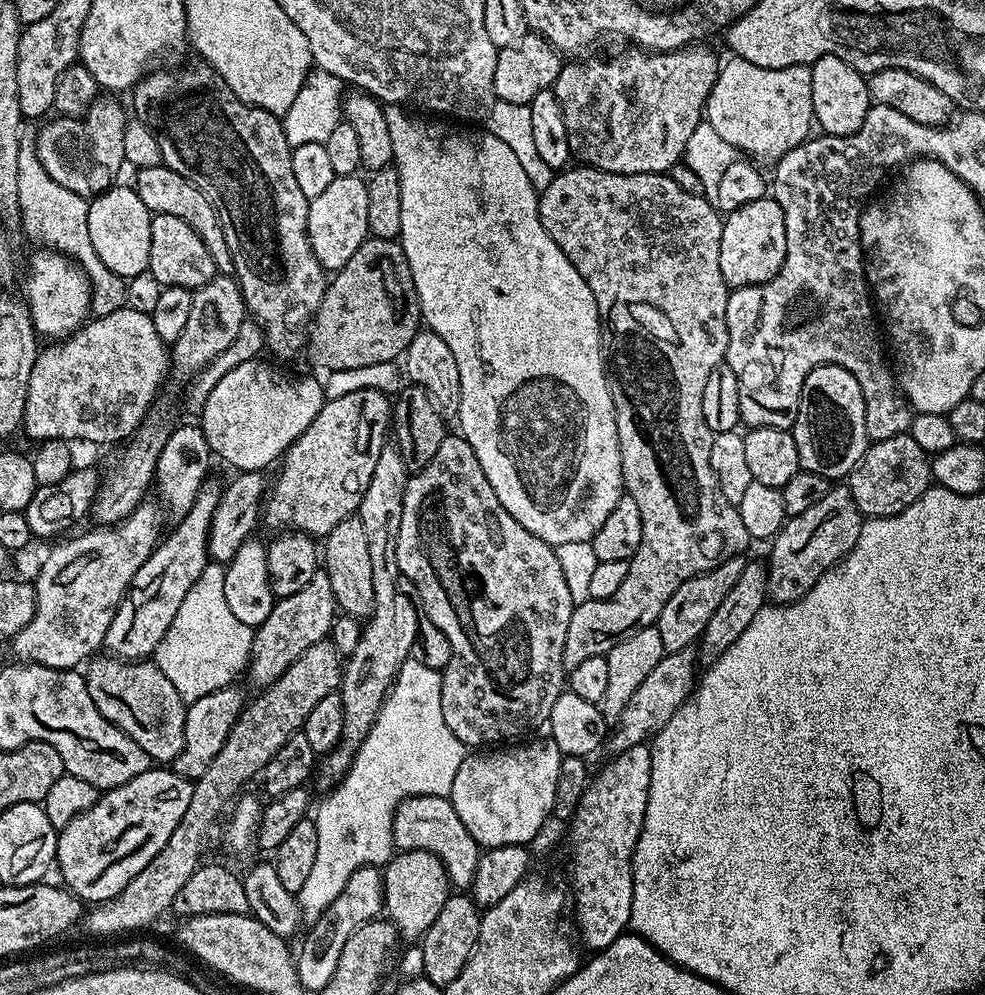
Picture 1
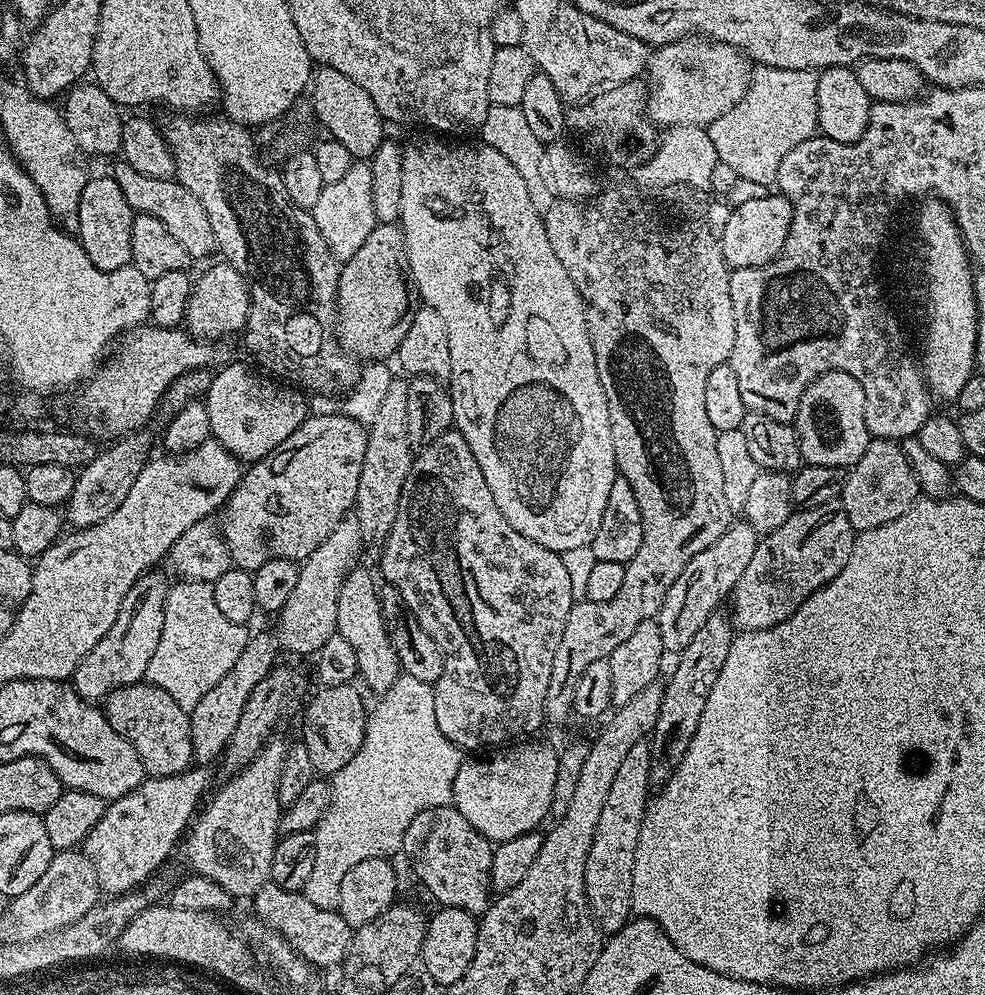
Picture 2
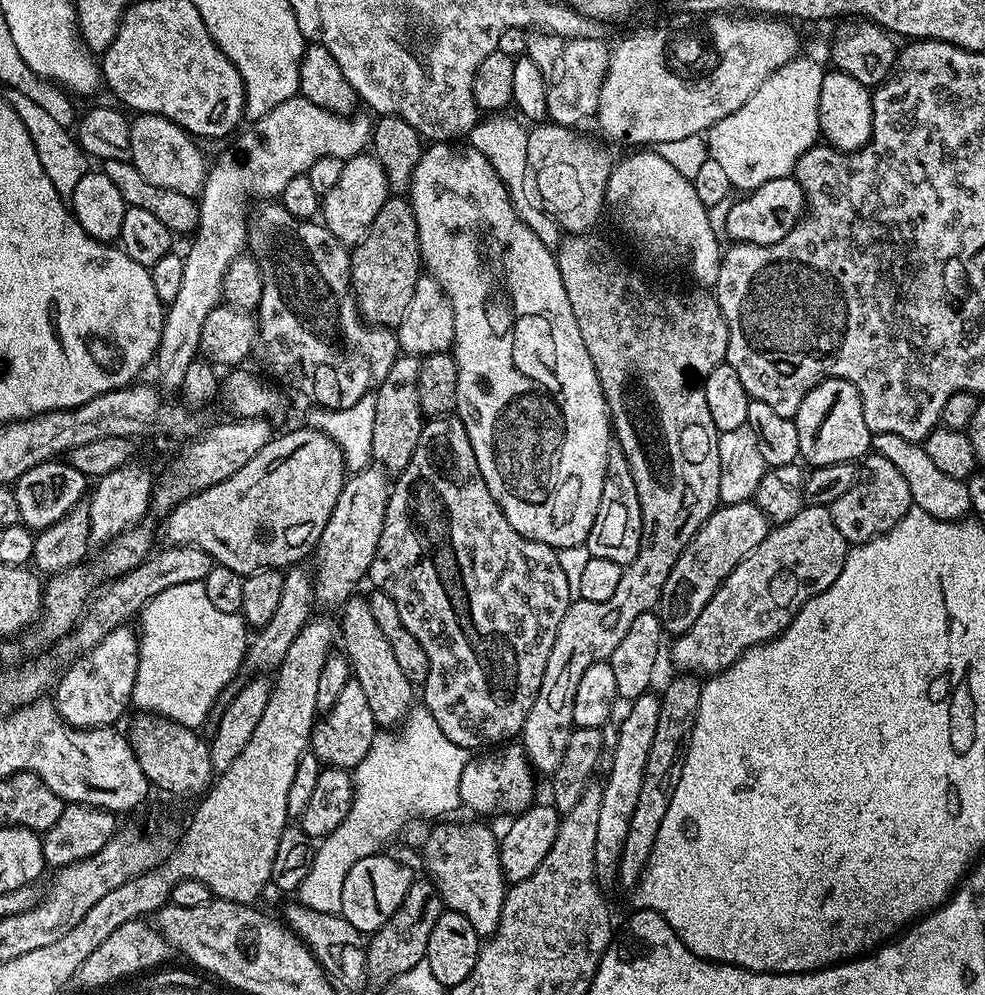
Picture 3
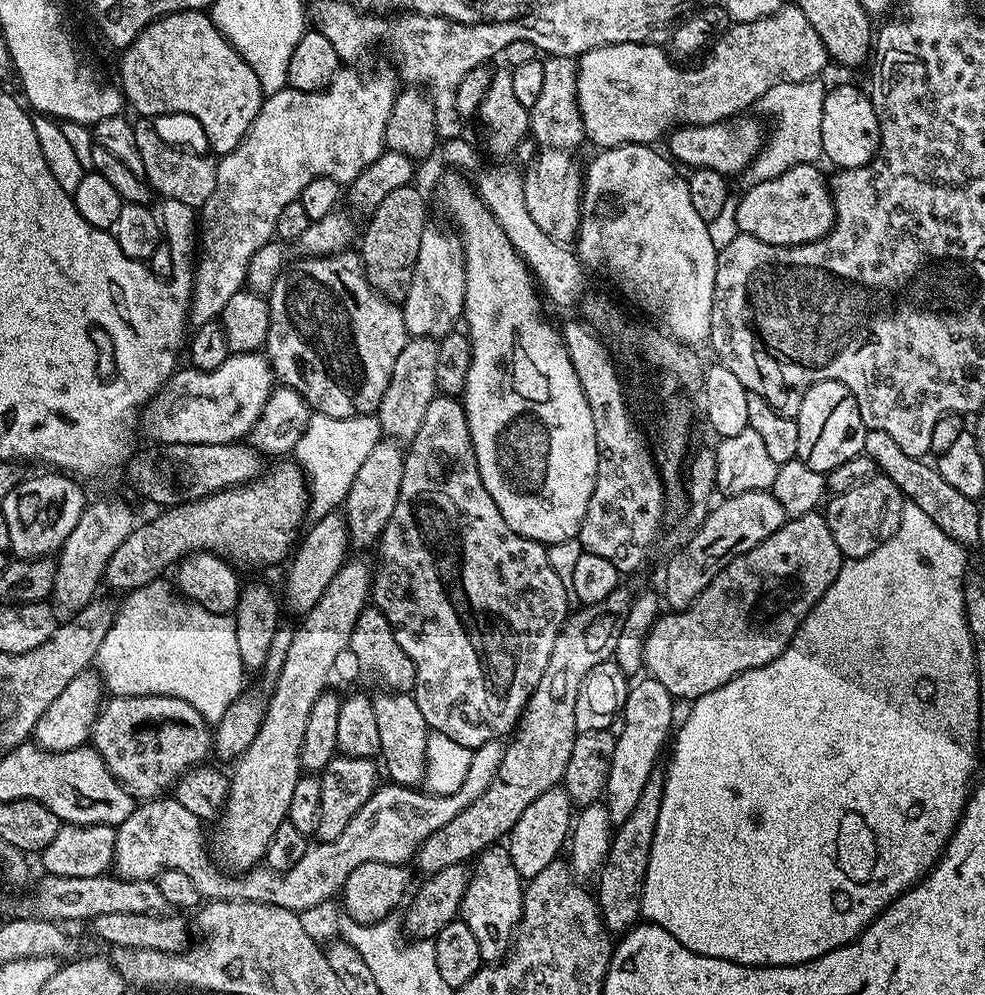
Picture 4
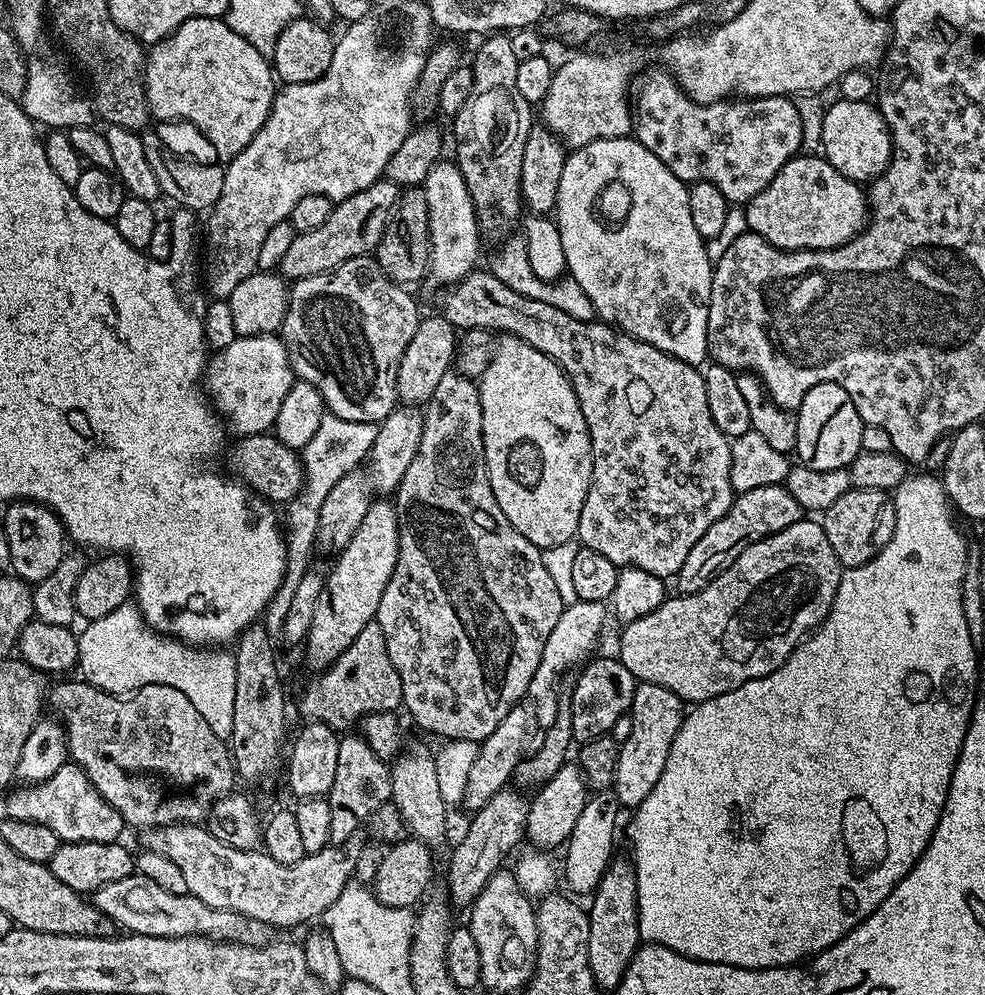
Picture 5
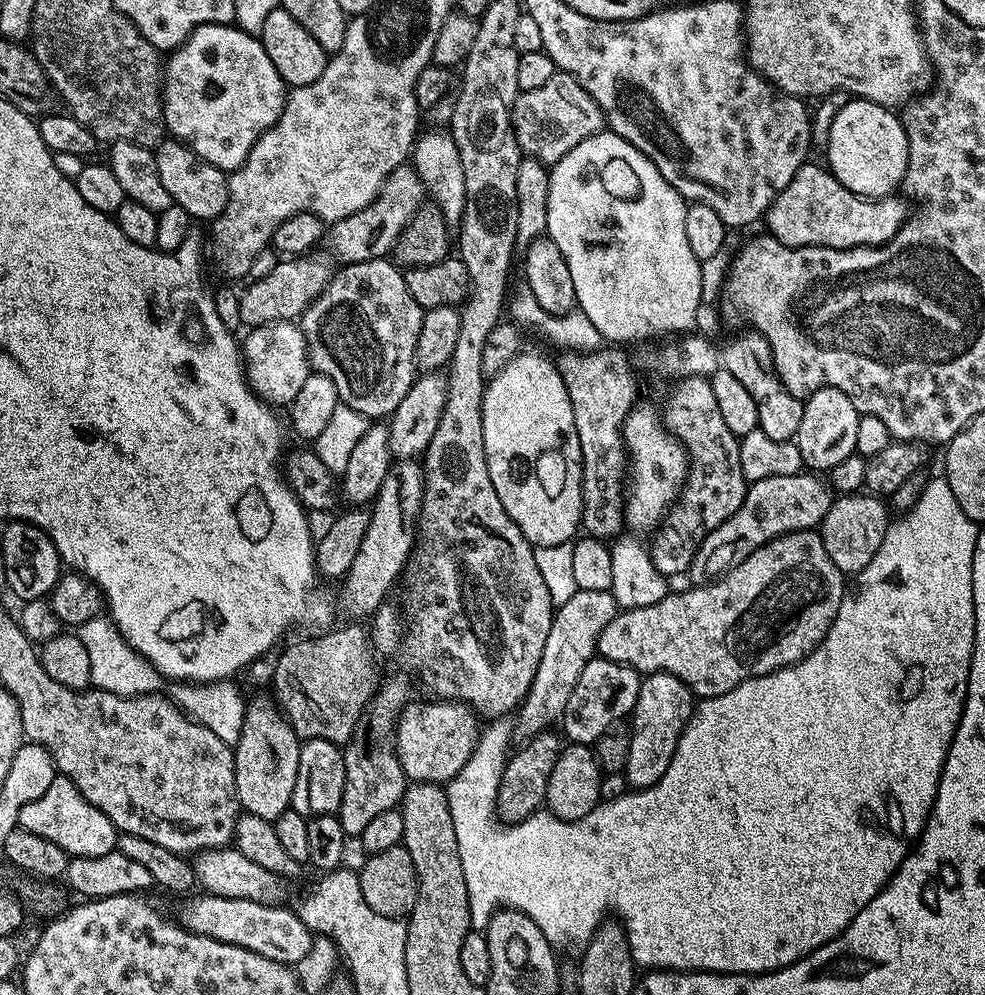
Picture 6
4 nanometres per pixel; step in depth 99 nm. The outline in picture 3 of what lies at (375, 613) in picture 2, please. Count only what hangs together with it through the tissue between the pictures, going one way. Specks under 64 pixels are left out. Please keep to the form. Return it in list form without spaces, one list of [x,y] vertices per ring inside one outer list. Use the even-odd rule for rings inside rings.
[[[360,594],[353,595],[351,600],[344,601],[342,611],[338,632],[342,640],[344,636],[343,655],[352,663],[353,677],[366,693],[366,702],[370,705],[370,714],[374,714],[376,725],[384,730],[395,729],[414,707],[414,686],[406,674],[402,674],[402,666],[398,666],[398,658],[394,658],[386,634],[382,634],[378,622],[374,622],[374,614],[370,614],[367,599]]]

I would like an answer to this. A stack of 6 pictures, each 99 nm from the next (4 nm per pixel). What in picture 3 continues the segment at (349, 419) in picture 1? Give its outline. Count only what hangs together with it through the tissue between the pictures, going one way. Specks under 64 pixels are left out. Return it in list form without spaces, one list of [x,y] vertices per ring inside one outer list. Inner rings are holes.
[[[301,426],[301,428],[294,429],[293,432],[284,432],[281,436],[280,433],[273,435],[268,444],[262,446],[262,450],[258,450],[258,454],[254,454],[254,458],[250,458],[250,462],[246,462],[246,466],[242,466],[242,470],[238,470],[238,474],[230,474],[230,478],[210,486],[205,492],[196,492],[193,496],[188,496],[180,501],[171,512],[167,513],[165,520],[168,521],[164,524],[164,536],[168,539],[169,545],[200,548],[205,554],[211,556],[219,567],[228,568],[237,574],[251,574],[259,572],[262,568],[287,570],[304,562],[307,556],[309,559],[313,555],[317,542],[322,538],[322,530],[326,530],[326,522],[330,522],[330,514],[334,514],[334,502],[338,502],[338,494],[342,494],[345,479],[344,455],[338,445],[329,436],[319,432],[317,428]]]

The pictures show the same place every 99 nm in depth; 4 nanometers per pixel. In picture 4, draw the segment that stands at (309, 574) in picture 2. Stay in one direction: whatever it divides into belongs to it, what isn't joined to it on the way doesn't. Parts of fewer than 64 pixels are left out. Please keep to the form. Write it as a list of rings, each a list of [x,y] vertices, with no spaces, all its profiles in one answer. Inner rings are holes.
[[[381,438],[378,446],[370,450],[366,462],[362,462],[342,505],[342,515],[348,521],[348,538],[355,547],[356,544],[360,548],[368,548],[371,544],[373,547],[384,532],[386,522],[390,522],[390,514],[394,514],[394,506],[398,506],[405,455],[405,449],[397,441]]]

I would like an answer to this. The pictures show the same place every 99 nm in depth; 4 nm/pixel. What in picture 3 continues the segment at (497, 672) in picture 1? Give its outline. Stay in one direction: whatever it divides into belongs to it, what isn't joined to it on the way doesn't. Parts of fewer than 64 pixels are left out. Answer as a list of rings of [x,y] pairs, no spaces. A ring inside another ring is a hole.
[[[449,414],[429,419],[418,438],[418,446],[414,446],[414,454],[410,462],[398,473],[391,485],[386,518],[382,526],[382,538],[378,538],[378,550],[374,554],[374,562],[368,567],[367,579],[372,580],[371,587],[375,591],[386,593],[394,602],[394,606],[398,606],[402,626],[406,626],[406,630],[410,630],[410,634],[418,638],[422,650],[426,650],[428,677],[422,686],[424,692],[422,704],[430,710],[430,714],[434,714],[434,722],[442,726],[442,734],[446,734],[450,742],[469,750],[480,750],[483,749],[480,748],[483,744],[496,746],[501,742],[511,741],[523,733],[526,714],[530,706],[534,706],[534,698],[538,698],[538,690],[542,686],[542,674],[546,674],[546,662],[550,658],[550,650],[554,646],[558,626],[566,614],[568,605],[574,599],[566,586],[566,574],[562,574],[562,566],[558,566],[556,554],[557,549],[518,534],[518,530],[514,530],[514,526],[506,522],[498,502],[494,502],[482,478],[482,470],[478,470],[478,458],[474,458],[474,446],[470,446],[466,426],[462,426],[460,417]]]

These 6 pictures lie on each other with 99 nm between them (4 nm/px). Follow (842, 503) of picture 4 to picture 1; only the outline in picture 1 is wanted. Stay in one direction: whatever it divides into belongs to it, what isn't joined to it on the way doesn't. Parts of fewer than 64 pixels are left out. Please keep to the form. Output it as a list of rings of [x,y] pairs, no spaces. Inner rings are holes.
[[[910,435],[895,436],[885,440],[874,440],[862,454],[860,461],[852,467],[846,477],[846,487],[854,498],[861,516],[893,516],[921,494],[933,487],[932,462],[927,452],[914,442]]]

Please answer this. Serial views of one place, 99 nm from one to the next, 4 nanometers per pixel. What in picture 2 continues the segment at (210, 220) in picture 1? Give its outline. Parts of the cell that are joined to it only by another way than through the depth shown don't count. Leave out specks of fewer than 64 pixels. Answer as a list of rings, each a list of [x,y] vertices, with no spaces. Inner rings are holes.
[[[123,158],[116,162],[110,168],[110,174],[114,182],[118,182],[118,190],[122,190],[133,213],[150,214],[150,218],[158,218],[158,222],[166,226],[166,230],[181,243],[182,250],[186,250],[193,261],[217,251],[214,230],[210,226],[210,218],[206,218],[206,206],[202,206],[202,202],[198,202],[198,198],[194,198],[194,194],[190,194],[190,190],[186,190],[179,179],[150,178],[150,174],[138,174],[138,170],[134,170],[134,166],[127,164]]]

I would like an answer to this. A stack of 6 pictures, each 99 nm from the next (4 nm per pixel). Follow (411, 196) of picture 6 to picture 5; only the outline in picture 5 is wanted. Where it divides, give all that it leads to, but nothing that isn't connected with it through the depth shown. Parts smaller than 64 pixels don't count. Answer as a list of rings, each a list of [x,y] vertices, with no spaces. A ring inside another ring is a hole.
[[[381,178],[373,182],[366,190],[358,190],[358,194],[339,201],[333,207],[330,218],[322,222],[322,226],[296,235],[289,250],[280,260],[279,275],[288,282],[301,280],[310,278],[314,274],[334,270],[350,258],[372,256],[378,242],[382,242],[382,234],[400,200],[401,191],[402,188],[394,181]]]

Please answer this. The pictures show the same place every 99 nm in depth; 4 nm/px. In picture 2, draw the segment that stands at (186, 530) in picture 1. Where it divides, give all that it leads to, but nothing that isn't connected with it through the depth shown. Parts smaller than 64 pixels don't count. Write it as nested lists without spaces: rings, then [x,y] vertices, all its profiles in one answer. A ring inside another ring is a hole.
[[[145,574],[138,583],[130,586],[126,598],[122,598],[118,618],[114,618],[114,626],[110,626],[102,642],[98,642],[98,646],[94,646],[76,667],[70,683],[82,699],[103,701],[115,688],[141,683],[147,677],[150,658],[154,658],[158,638],[162,638],[166,595],[166,584],[152,575],[156,574]]]

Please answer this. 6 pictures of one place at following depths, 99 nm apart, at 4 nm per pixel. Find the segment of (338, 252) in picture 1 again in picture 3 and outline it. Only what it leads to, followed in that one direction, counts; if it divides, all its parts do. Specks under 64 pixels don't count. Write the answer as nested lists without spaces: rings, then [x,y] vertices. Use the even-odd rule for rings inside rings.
[[[363,152],[351,156],[344,161],[342,175],[337,185],[322,198],[321,215],[326,228],[345,247],[355,247],[368,233],[374,218],[382,208],[384,201],[388,200],[390,189],[388,179],[381,163],[370,152]]]

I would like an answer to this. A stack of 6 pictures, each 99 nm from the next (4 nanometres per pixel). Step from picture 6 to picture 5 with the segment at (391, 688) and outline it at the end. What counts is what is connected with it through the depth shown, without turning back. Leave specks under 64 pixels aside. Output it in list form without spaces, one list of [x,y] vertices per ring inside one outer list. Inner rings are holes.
[[[344,734],[340,736],[340,745],[338,746],[338,767],[334,774],[334,786],[330,786],[330,790],[327,794],[327,800],[330,802],[330,841],[333,845],[344,844],[348,840],[353,839],[357,835],[355,833],[360,828],[360,823],[362,825],[372,816],[377,809],[387,805],[392,798],[392,770],[391,767],[385,761],[378,758],[378,754],[374,754],[374,750],[370,750],[370,746],[364,741],[363,735],[356,734],[356,736],[348,736],[352,734]]]

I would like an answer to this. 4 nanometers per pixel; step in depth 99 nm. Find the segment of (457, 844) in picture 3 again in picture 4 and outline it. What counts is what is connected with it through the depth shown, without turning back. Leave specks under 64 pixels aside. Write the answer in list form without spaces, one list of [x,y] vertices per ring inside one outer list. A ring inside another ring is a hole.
[[[489,846],[475,857],[460,903],[460,916],[466,922],[466,926],[470,926],[474,939],[478,942],[481,961],[485,965],[495,966],[509,955],[516,927],[520,924],[524,886],[525,881],[518,874],[518,870],[514,870],[514,862],[510,862],[507,847]]]

